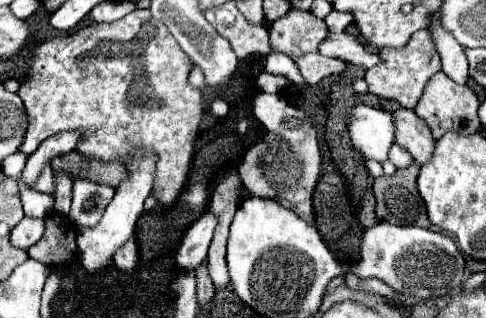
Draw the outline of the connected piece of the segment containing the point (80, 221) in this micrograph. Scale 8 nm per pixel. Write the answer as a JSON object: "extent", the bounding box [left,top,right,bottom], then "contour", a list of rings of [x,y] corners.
{"extent":[69,179,115,227],"contour":[[[85,179],[73,183],[73,203],[69,219],[81,227],[93,227],[101,221],[105,207],[111,203],[115,189]]]}

